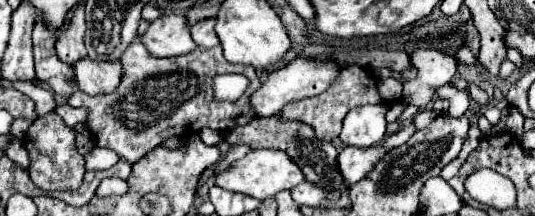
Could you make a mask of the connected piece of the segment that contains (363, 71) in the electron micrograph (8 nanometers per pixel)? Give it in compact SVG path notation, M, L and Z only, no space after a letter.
M351 65L339 73L337 81L333 81L333 85L325 93L321 93L317 97L307 97L301 101L291 101L291 105L285 105L283 117L311 125L317 133L317 139L321 139L321 141L333 141L341 133L345 115L351 109L355 109L359 105L367 105L367 103L385 103L377 91L377 77L369 67Z

